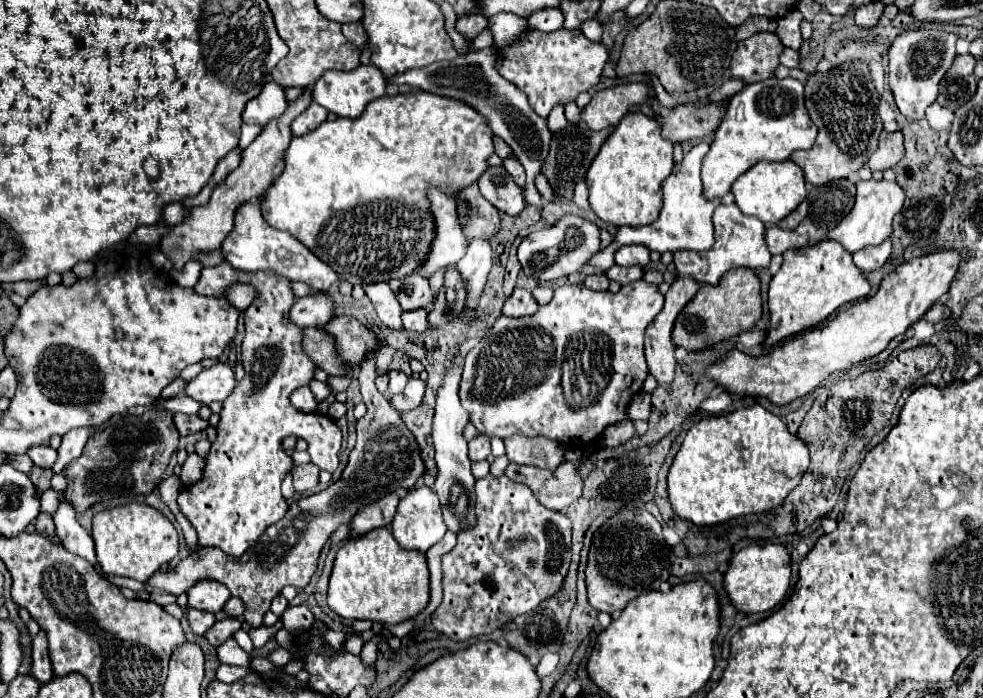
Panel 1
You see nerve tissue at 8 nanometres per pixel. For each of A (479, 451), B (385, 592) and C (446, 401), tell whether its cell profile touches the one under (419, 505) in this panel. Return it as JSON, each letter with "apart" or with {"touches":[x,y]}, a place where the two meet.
{"A":"apart","B":{"touches":[401,546]},"C":{"touches":[440,508]}}

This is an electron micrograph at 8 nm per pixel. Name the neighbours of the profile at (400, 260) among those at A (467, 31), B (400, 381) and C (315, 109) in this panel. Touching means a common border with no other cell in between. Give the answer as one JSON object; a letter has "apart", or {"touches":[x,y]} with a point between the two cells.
{"A":"apart","B":"apart","C":{"touches":[311,130]}}

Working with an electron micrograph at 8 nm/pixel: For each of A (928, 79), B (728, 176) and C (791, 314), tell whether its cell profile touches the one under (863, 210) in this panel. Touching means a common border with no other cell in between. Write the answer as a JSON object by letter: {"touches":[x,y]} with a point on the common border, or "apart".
{"A":"apart","B":"apart","C":{"touches":[841,245]}}

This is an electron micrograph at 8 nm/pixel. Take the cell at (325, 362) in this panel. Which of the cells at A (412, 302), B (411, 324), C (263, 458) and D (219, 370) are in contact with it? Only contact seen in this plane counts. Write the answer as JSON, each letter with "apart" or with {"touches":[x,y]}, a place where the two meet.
{"A":"apart","B":"apart","C":{"touches":[303,350]},"D":"apart"}

